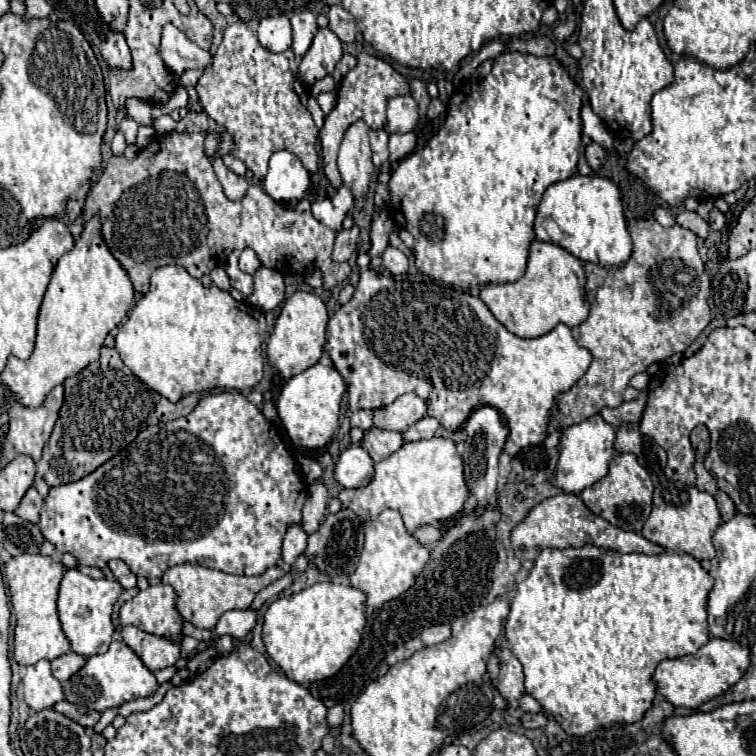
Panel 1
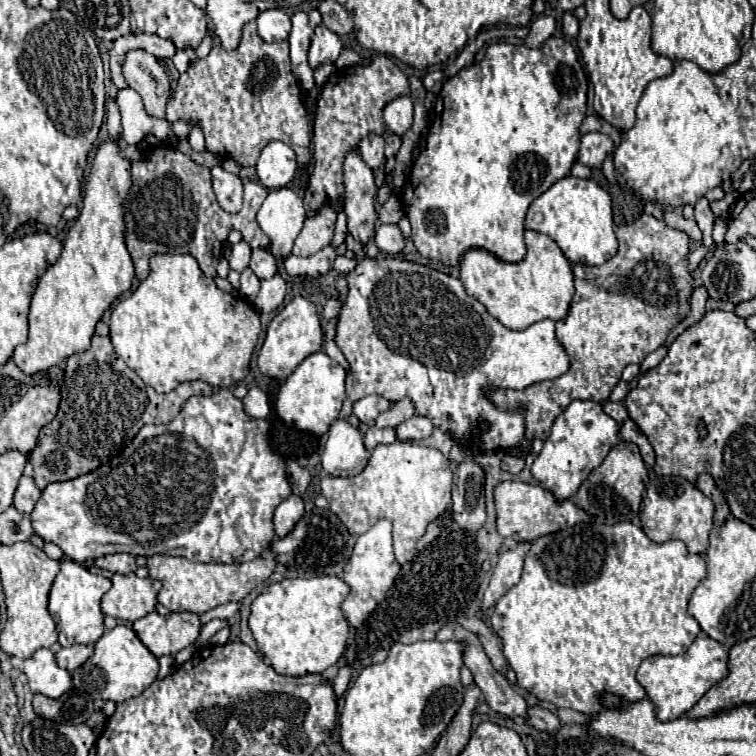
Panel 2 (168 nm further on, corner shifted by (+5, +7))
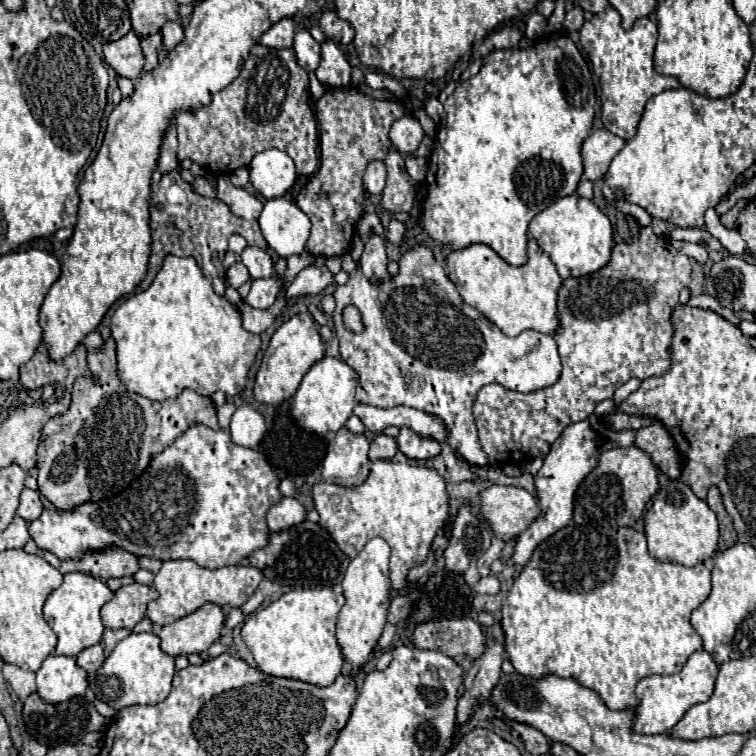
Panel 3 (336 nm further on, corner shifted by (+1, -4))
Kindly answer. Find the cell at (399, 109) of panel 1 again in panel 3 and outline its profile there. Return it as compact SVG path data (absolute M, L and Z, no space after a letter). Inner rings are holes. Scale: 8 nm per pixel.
M405 112L405 116L401 116L399 120L393 122L393 126L389 130L389 138L401 154L413 154L423 138L419 120L411 112Z

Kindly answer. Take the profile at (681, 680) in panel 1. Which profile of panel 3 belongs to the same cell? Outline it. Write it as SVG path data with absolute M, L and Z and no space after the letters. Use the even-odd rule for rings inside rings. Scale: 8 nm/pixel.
M697 650L691 654L687 664L681 672L671 676L647 676L637 684L637 698L641 704L635 708L635 724L633 730L639 734L665 734L669 732L691 706L707 702L715 690L715 680L719 674L719 664L713 660L713 656L705 650Z

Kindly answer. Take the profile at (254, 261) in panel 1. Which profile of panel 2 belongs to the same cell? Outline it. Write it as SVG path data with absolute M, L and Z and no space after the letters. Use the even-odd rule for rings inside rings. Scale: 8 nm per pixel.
M239 241L237 245L233 245L231 255L229 255L231 269L235 269L235 271L241 273L249 265L249 259L251 259L251 247L245 241Z

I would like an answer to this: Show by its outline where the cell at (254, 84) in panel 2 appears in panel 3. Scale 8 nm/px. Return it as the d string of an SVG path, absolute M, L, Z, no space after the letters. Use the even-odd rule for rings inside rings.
M255 44L249 52L249 58L243 64L243 70L237 80L233 80L227 88L217 92L209 106L199 106L195 110L181 110L177 116L177 136L179 136L179 160L189 158L193 162L199 162L205 170L211 170L215 174L233 174L237 168L247 168L255 154L277 148L287 152L295 166L297 174L311 176L315 174L319 166L317 146L319 146L319 132L317 132L317 120L313 116L313 110L309 106L309 78L307 72L297 64L295 50L273 50L261 44Z

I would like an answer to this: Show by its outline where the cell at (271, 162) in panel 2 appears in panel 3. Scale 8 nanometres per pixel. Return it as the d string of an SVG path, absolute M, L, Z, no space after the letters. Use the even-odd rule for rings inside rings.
M277 148L259 152L249 164L249 180L267 200L283 196L297 180L295 162Z

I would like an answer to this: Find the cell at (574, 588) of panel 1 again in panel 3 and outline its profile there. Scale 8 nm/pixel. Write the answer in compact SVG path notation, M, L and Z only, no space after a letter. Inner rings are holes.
M571 522L569 526L555 532L551 538L547 538L533 552L531 562L525 566L525 570L519 574L519 578L513 582L513 586L507 594L507 600L501 608L501 612L503 612L501 626L503 626L503 632L507 636L507 658L511 660L511 664L515 666L515 670L521 676L529 676L535 680L549 676L549 674L555 674L559 678L573 678L581 686L595 690L611 710L635 708L639 704L639 700L635 696L635 686L641 678L651 676L651 674L675 674L685 666L689 656L701 648L701 636L689 624L689 616L709 596L709 592L711 592L711 572L703 564L687 568L683 564L655 560L647 552L645 534L641 534L633 528L603 528L603 526L583 526L583 524Z

